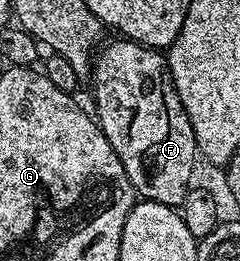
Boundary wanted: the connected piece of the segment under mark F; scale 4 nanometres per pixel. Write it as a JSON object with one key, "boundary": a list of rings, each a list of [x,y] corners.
{"boundary":[[[119,36],[114,40],[116,42],[108,41],[98,51],[93,62],[90,81],[95,82],[94,117],[101,132],[105,132],[105,140],[113,144],[113,152],[117,152],[117,160],[121,160],[136,195],[148,202],[182,207],[185,196],[193,188],[191,177],[195,174],[197,147],[193,124],[189,124],[181,96],[177,96],[177,88],[171,82],[166,57],[158,49],[143,46],[130,38]]]}

